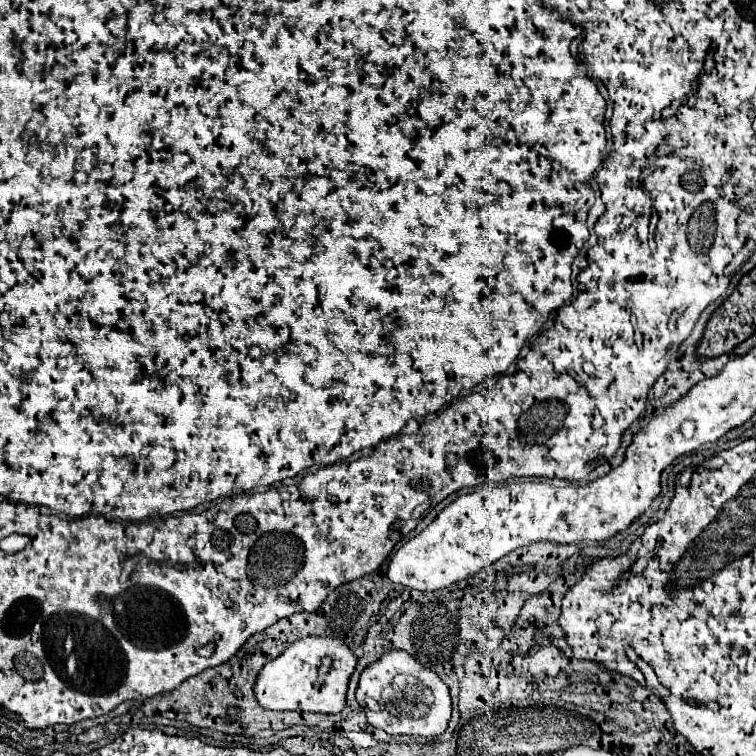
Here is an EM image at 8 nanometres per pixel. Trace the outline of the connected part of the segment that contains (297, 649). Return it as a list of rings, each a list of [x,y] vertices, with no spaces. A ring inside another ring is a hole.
[[[303,637],[291,643],[277,659],[269,661],[255,683],[255,695],[261,707],[273,711],[309,711],[336,714],[345,707],[349,677],[355,671],[357,659],[353,651],[337,637]]]

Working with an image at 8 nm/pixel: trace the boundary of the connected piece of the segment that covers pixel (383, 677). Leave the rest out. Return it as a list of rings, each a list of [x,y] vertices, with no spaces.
[[[405,651],[385,653],[381,661],[375,661],[365,673],[361,673],[357,701],[367,709],[367,721],[389,735],[439,737],[445,733],[451,719],[449,687],[437,677],[437,673],[417,665],[417,661]]]

